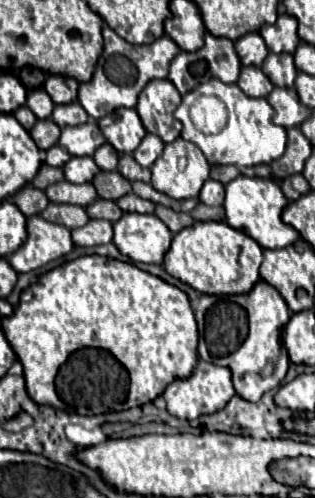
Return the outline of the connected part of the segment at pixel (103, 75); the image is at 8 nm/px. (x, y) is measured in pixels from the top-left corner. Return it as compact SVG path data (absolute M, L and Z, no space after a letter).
M109 26L103 28L103 40L105 40L105 48L97 62L93 78L79 86L79 104L95 120L103 118L105 114L117 108L135 108L137 96L145 88L145 84L155 78L167 78L169 64L173 56L177 56L179 52L179 46L169 36L161 36L153 44L133 46L123 38L119 38Z

